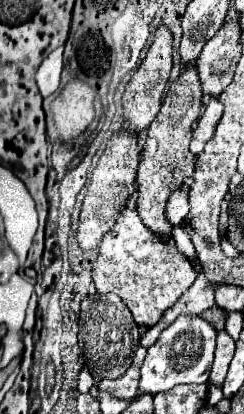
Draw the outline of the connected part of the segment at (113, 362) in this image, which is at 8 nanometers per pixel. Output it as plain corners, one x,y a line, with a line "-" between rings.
93,294
83,298
79,316
79,348
85,368
97,378
119,378
131,366
133,352
139,348
139,326
129,308
115,294

